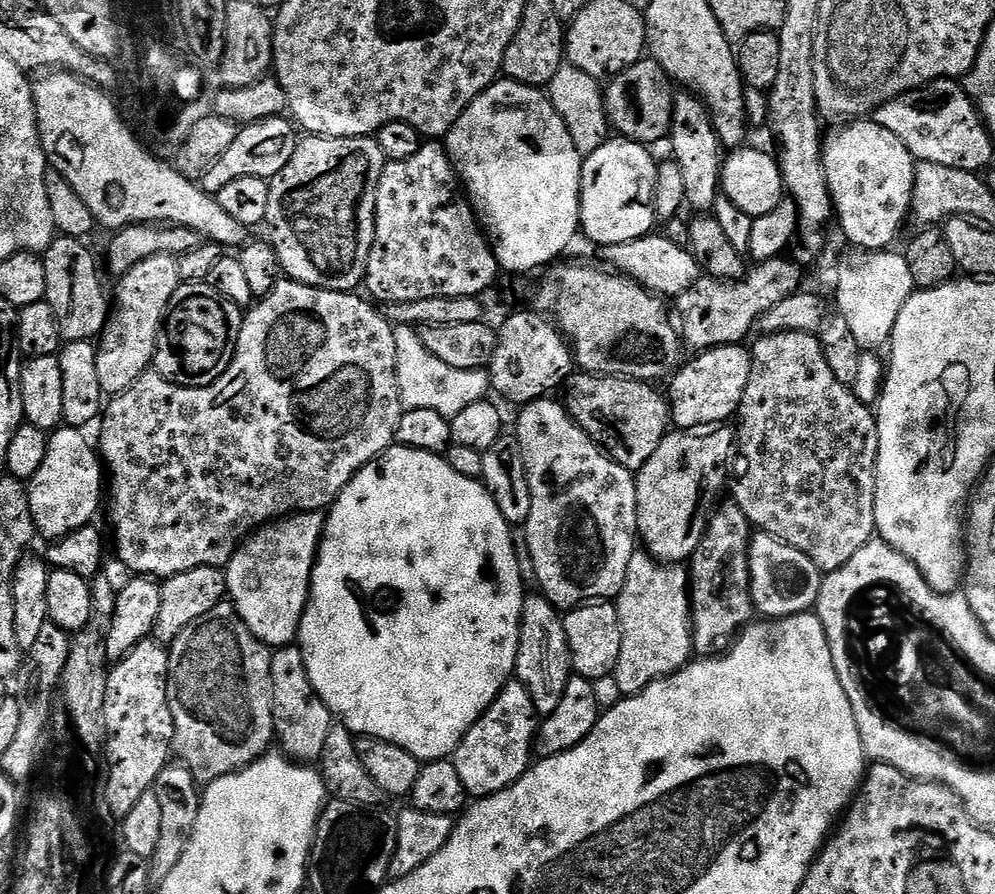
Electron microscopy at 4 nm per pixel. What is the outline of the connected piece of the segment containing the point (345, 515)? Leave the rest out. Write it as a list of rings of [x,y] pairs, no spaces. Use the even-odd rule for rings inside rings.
[[[393,446],[386,449],[381,456],[376,457],[366,466],[362,466],[362,470],[358,470],[358,474],[344,487],[342,494],[338,494],[338,498],[334,501],[332,507],[327,509],[324,533],[320,539],[320,549],[316,552],[316,564],[312,568],[312,585],[308,588],[308,605],[304,607],[304,613],[300,619],[298,637],[298,647],[302,650],[302,658],[306,658],[306,674],[310,674],[310,682],[314,686],[318,698],[322,698],[322,702],[326,702],[326,706],[332,711],[333,717],[339,723],[349,728],[357,737],[373,736],[379,740],[394,742],[398,746],[402,746],[402,750],[410,750],[410,754],[414,754],[414,758],[418,758],[422,762],[451,757],[452,753],[456,751],[456,747],[460,745],[461,738],[470,730],[470,726],[474,726],[474,722],[478,722],[478,718],[490,707],[494,698],[498,698],[498,694],[505,684],[513,679],[516,670],[518,642],[520,641],[520,619],[522,618],[526,589],[524,589],[524,576],[520,573],[520,560],[516,557],[516,544],[512,541],[512,532],[513,529],[506,522],[506,518],[502,518],[494,498],[488,493],[483,483],[480,480],[462,478],[462,474],[457,474],[448,465],[448,461],[443,455],[435,456],[426,450]]]

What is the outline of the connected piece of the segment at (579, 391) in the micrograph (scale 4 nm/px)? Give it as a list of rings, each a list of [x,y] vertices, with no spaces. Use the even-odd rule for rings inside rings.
[[[577,371],[563,385],[562,403],[576,419],[580,429],[599,444],[613,460],[635,474],[658,450],[658,442],[672,424],[672,409],[663,391],[643,380],[627,380],[621,376],[595,376]]]

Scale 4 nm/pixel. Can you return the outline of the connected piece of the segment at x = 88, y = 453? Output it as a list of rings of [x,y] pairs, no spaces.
[[[61,426],[55,429],[49,435],[42,467],[32,480],[27,481],[30,514],[36,535],[40,538],[45,536],[45,541],[60,540],[74,530],[85,528],[101,511],[100,491],[106,488],[102,460],[93,441],[91,444],[84,435],[78,428]]]

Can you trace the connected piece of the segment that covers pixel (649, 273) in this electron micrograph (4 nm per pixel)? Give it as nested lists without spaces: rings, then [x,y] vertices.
[[[649,234],[634,242],[609,244],[603,249],[605,265],[611,266],[622,276],[643,285],[648,291],[656,293],[661,298],[681,296],[694,282],[700,279],[702,269],[700,263],[692,257],[691,251],[682,245],[676,245],[664,234]]]

